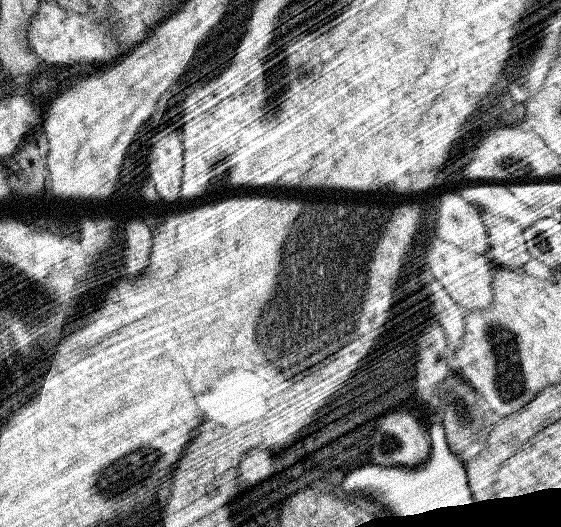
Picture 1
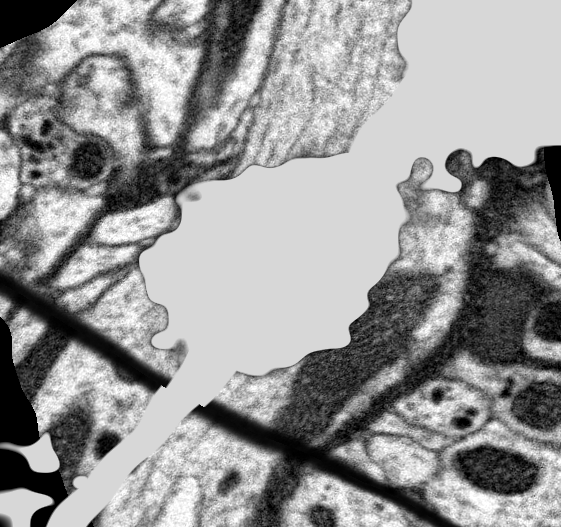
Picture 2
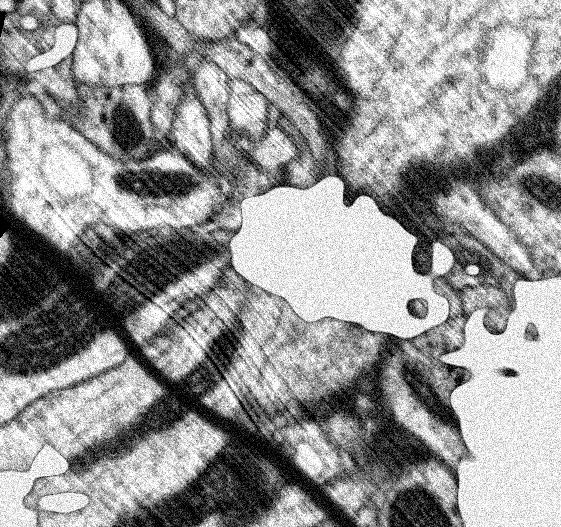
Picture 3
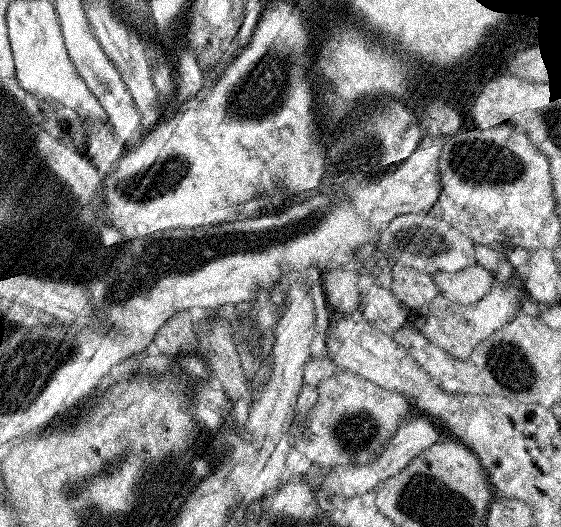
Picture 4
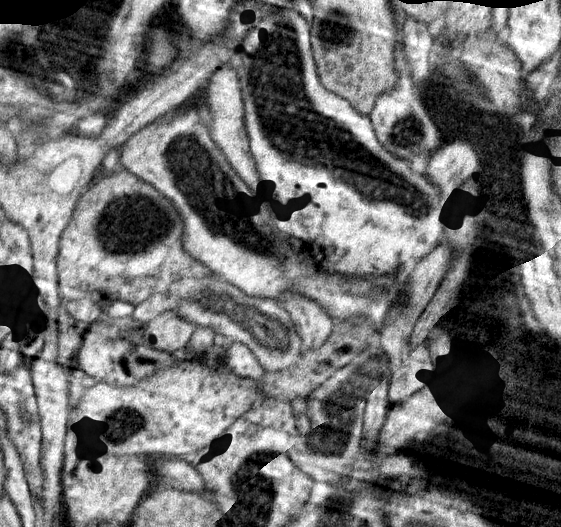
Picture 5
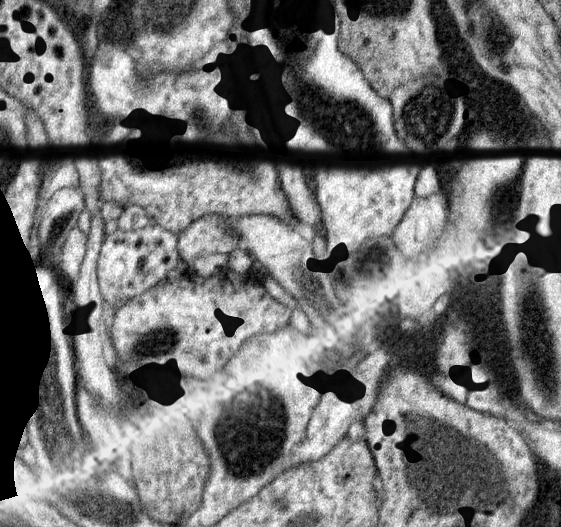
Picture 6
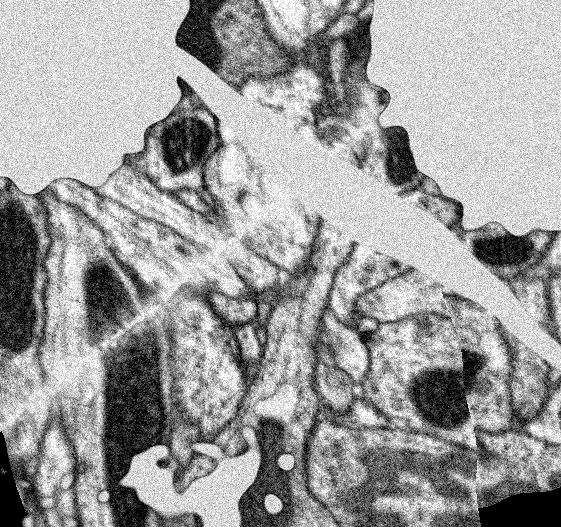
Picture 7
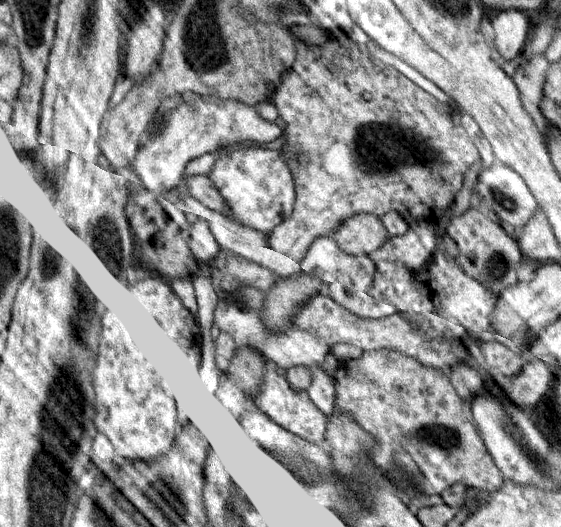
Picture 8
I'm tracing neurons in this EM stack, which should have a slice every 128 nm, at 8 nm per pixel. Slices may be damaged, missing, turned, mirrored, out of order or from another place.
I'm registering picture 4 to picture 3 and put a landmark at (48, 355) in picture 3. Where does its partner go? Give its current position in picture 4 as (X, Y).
(16, 397)

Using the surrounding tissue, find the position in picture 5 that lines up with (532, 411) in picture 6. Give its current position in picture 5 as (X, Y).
(515, 484)

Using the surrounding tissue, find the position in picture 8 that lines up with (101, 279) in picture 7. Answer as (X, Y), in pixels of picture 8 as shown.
(103, 239)

